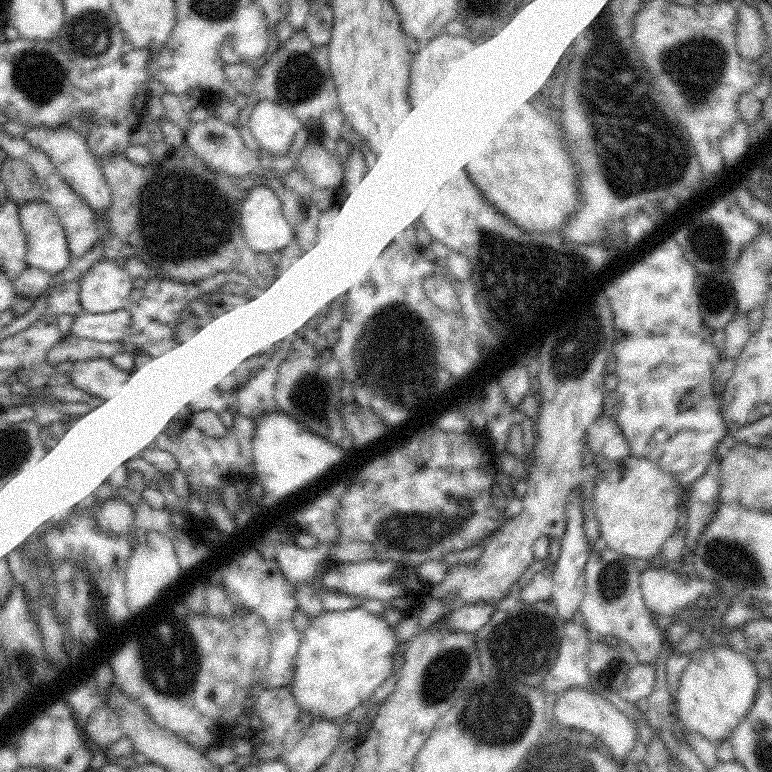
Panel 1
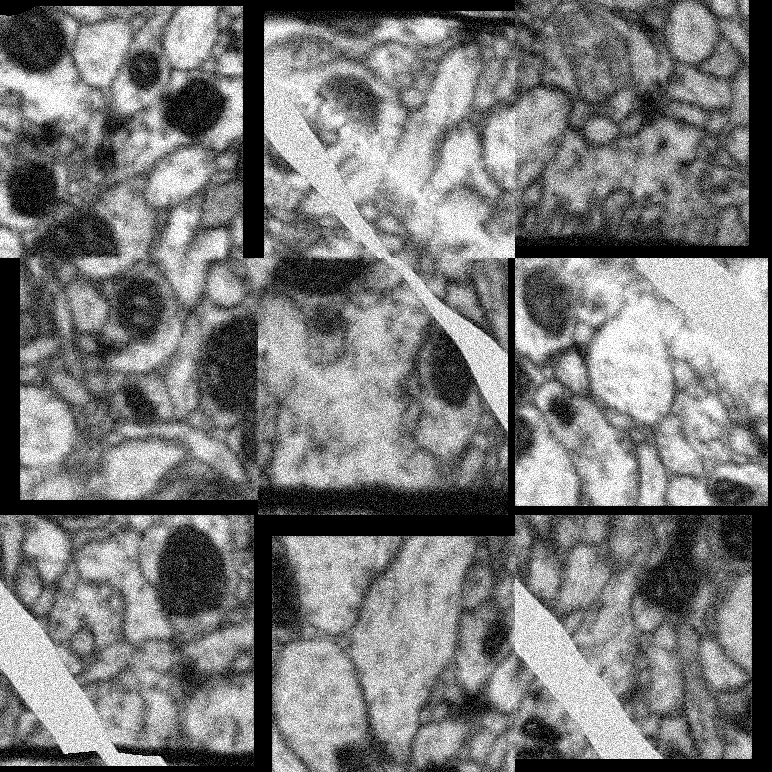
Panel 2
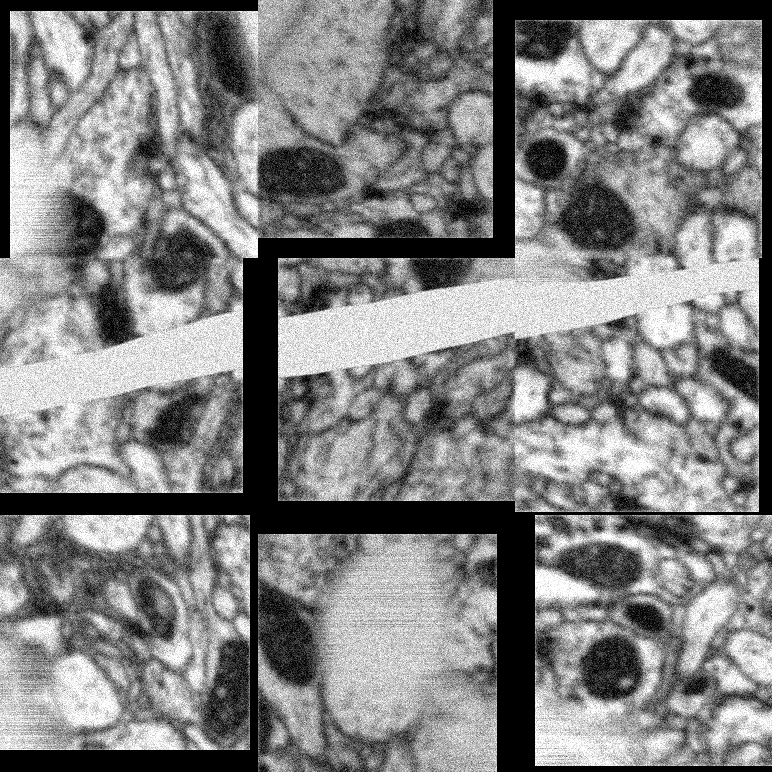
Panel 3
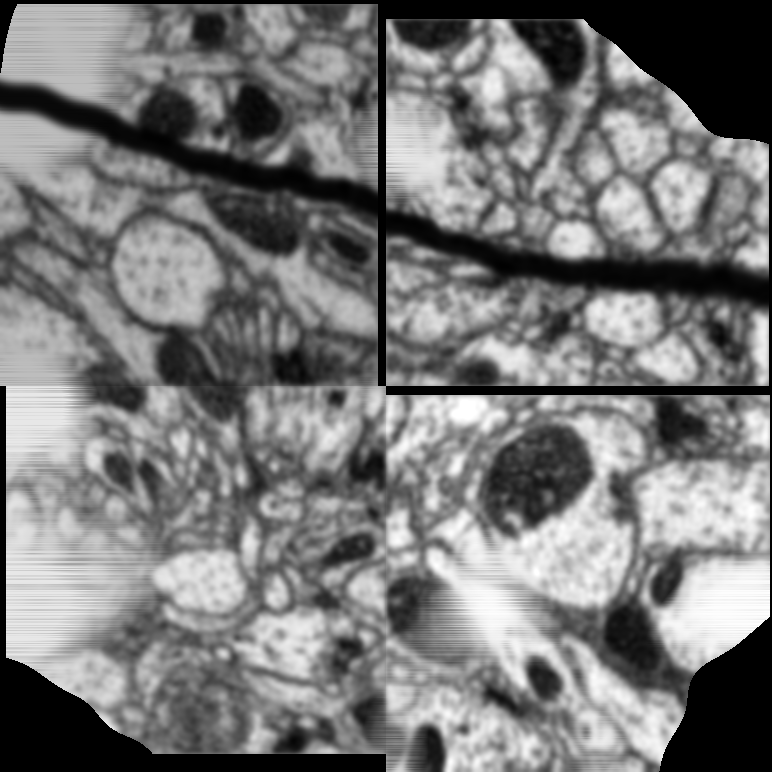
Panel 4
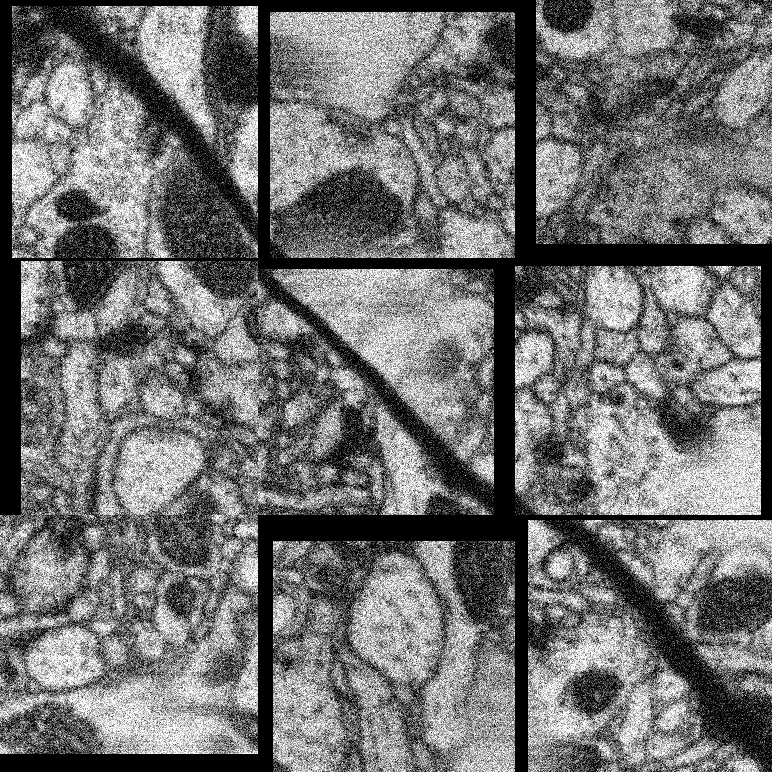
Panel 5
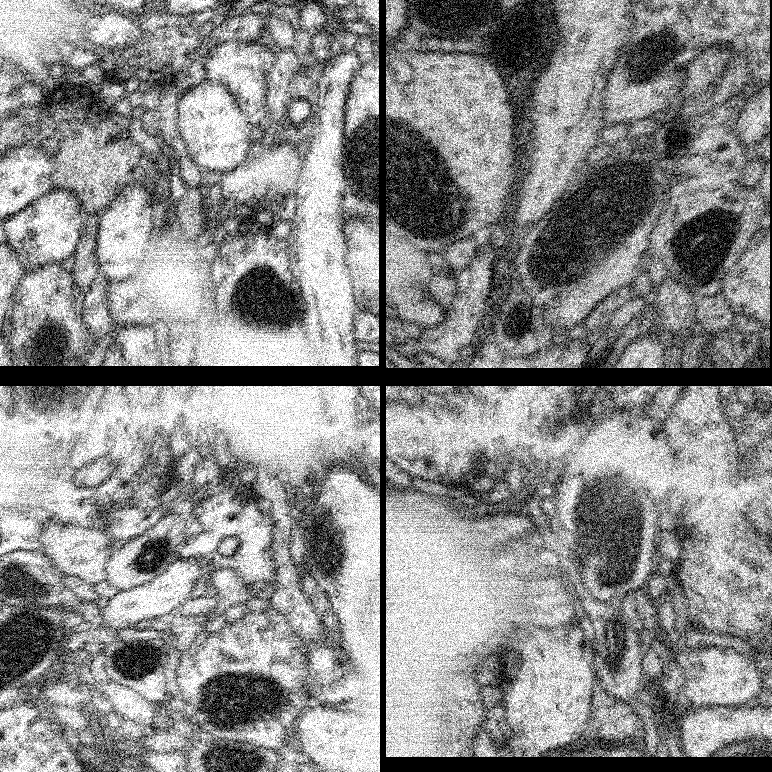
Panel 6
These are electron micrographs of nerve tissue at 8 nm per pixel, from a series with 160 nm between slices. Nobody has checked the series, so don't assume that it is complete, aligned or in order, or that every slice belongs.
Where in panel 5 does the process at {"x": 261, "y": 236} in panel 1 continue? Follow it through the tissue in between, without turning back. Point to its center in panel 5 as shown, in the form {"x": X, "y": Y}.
{"x": 546, "y": 176}

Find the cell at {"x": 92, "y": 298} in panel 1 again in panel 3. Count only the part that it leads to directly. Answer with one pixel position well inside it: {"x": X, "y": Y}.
{"x": 663, "y": 316}

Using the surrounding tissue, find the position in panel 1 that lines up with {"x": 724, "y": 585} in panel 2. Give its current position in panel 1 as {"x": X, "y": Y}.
{"x": 557, "y": 121}

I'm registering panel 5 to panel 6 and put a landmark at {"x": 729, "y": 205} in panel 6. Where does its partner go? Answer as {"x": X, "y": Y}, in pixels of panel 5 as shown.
{"x": 76, "y": 212}

